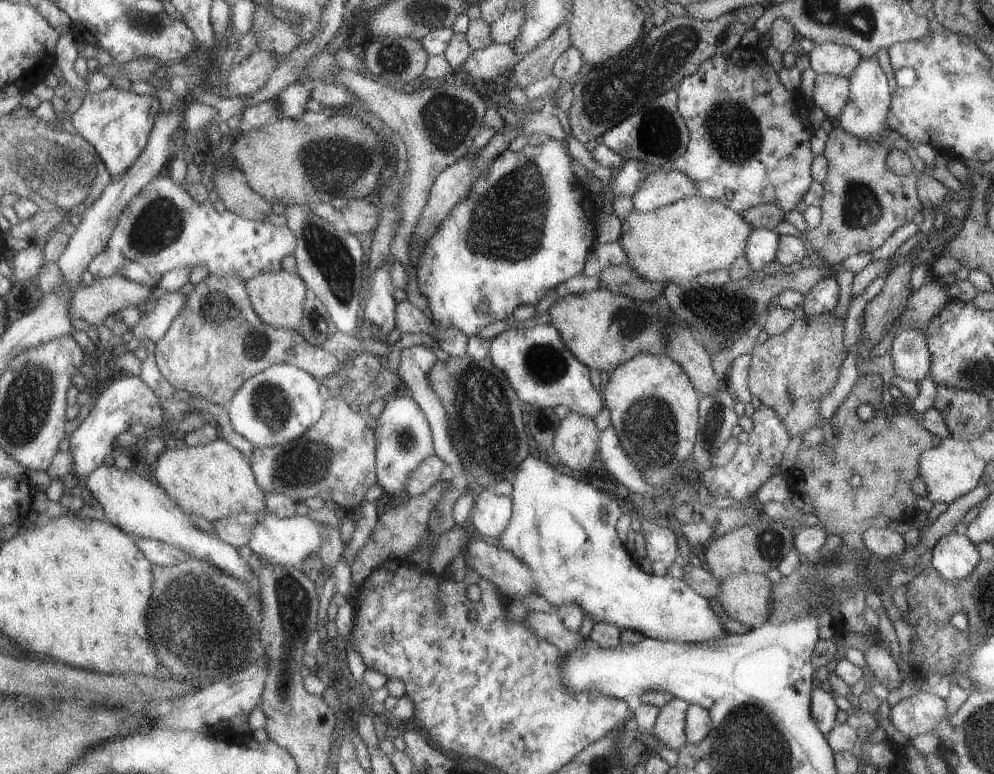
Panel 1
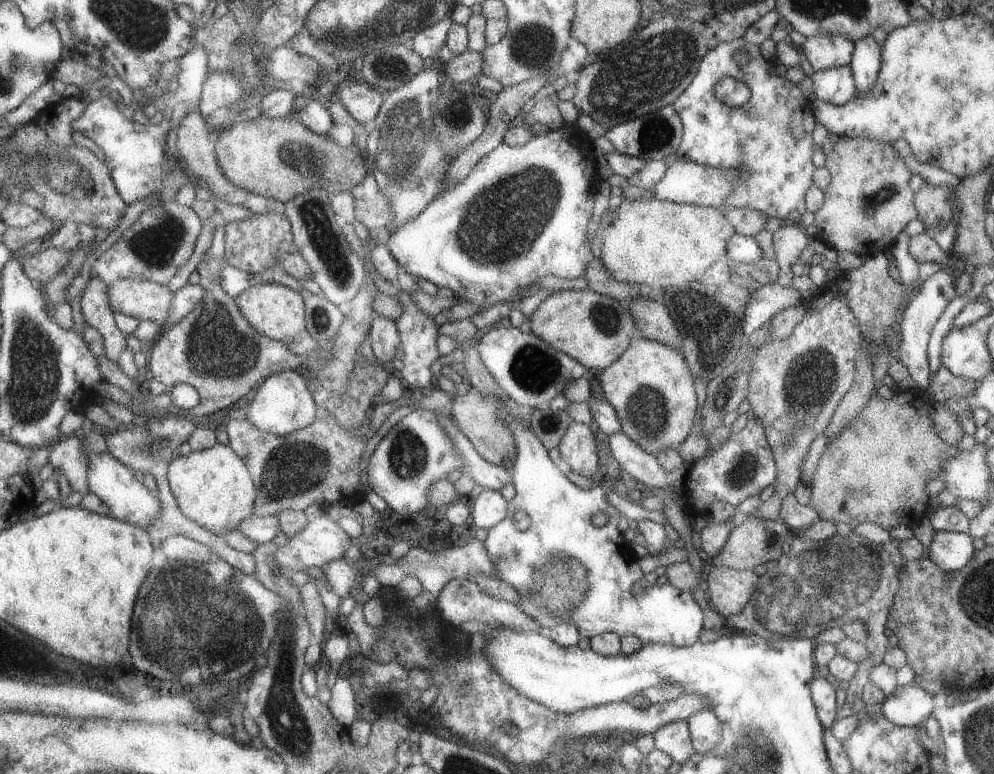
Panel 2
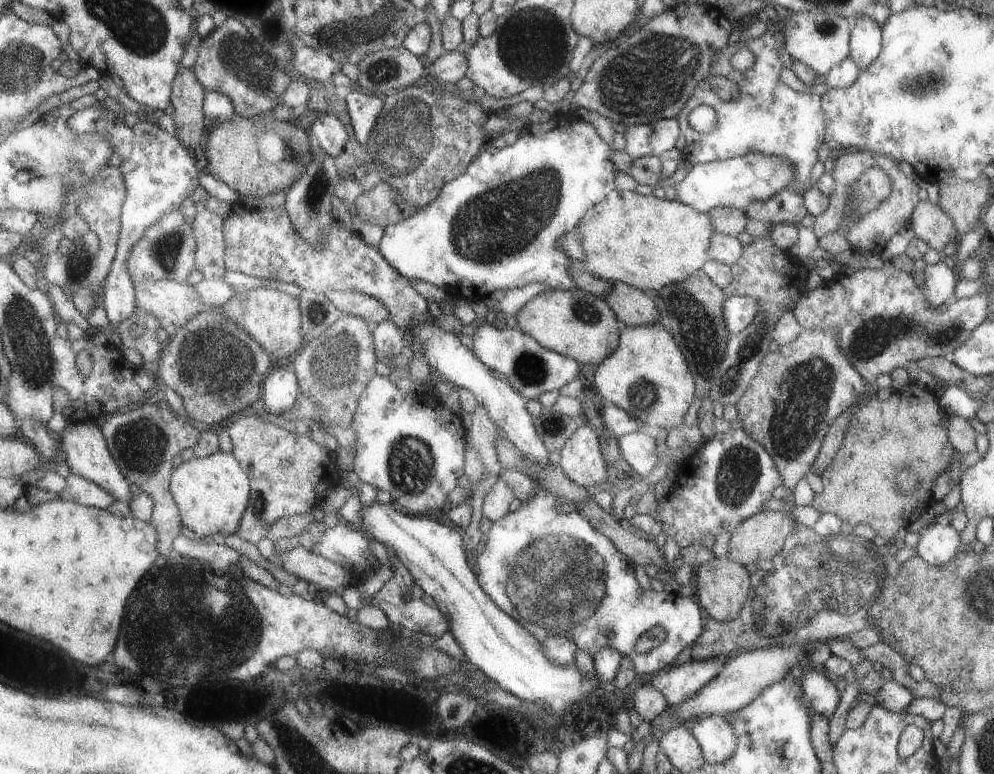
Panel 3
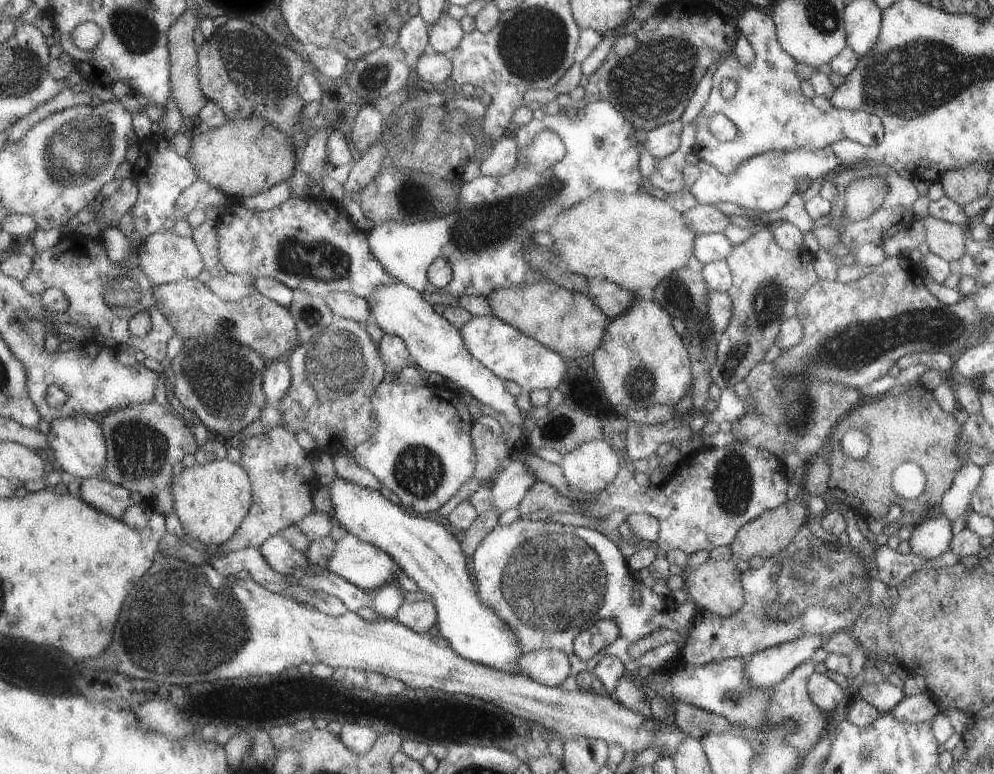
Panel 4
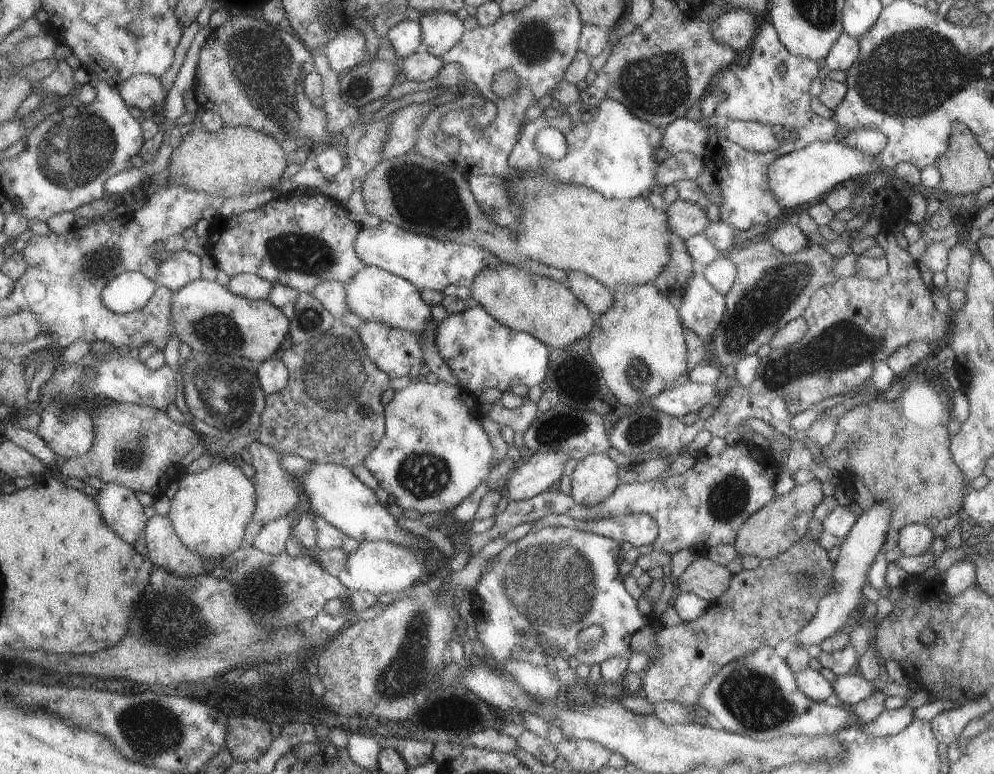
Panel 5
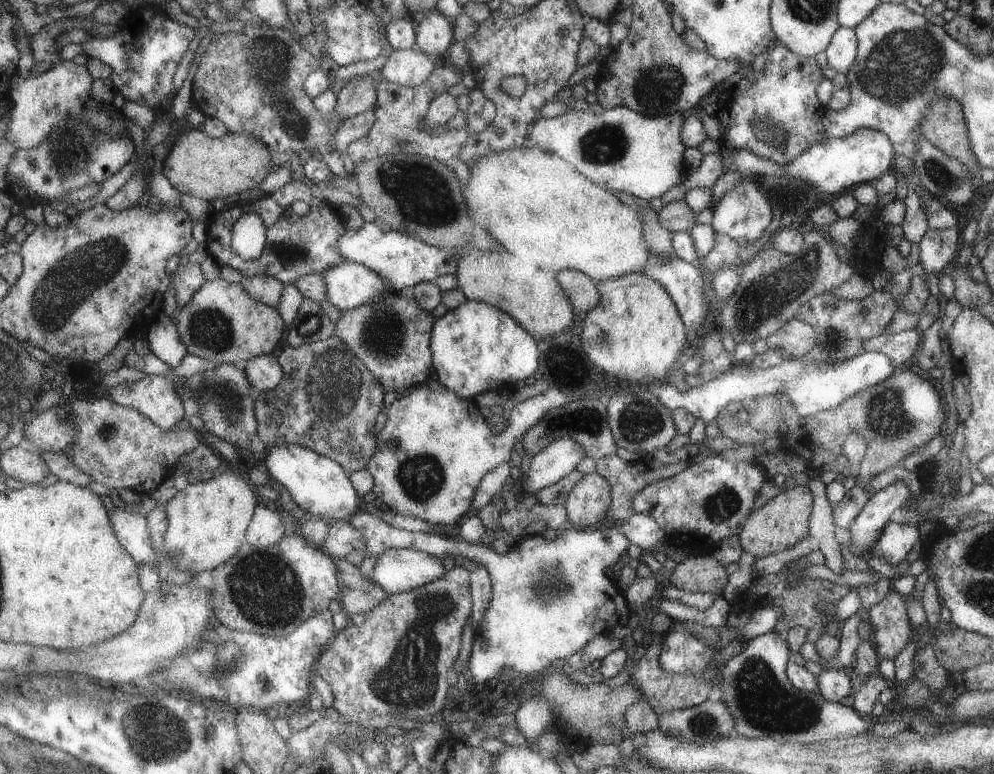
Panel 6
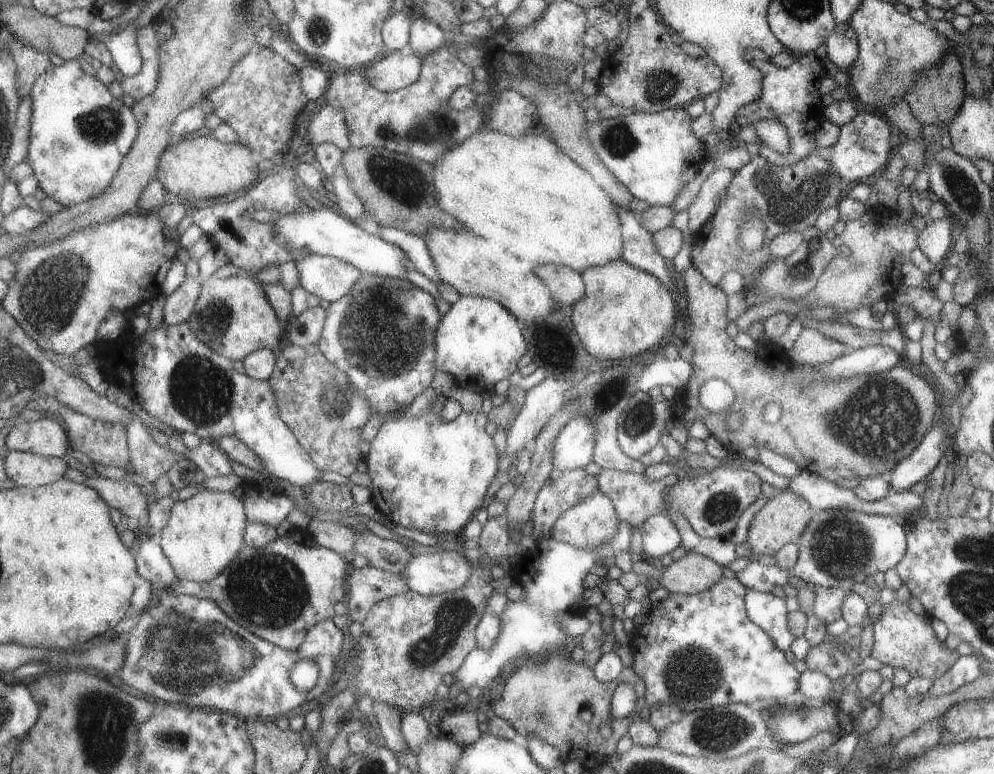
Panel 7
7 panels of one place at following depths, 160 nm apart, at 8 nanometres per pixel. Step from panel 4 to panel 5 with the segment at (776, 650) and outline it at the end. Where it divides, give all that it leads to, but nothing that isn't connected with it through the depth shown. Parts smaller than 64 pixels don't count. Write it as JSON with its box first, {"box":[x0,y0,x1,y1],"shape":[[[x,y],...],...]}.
{"box":[793,502,890,648],"shape":[[[874,502],[870,508],[859,512],[855,522],[841,540],[839,554],[830,570],[829,590],[826,590],[821,600],[817,602],[817,610],[815,610],[813,618],[805,626],[802,626],[801,630],[793,637],[805,648],[811,644],[818,644],[837,629],[843,629],[848,614],[861,598],[860,589],[866,580],[869,566],[885,542],[889,532],[889,517],[890,508],[885,503]]]}

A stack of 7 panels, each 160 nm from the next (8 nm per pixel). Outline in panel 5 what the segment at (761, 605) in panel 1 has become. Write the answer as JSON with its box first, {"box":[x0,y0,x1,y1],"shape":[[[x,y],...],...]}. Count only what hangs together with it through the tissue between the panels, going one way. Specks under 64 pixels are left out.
{"box":[673,557,733,603],"shape":[[[698,557],[673,582],[677,591],[693,593],[714,603],[729,590],[733,575],[727,566]]]}

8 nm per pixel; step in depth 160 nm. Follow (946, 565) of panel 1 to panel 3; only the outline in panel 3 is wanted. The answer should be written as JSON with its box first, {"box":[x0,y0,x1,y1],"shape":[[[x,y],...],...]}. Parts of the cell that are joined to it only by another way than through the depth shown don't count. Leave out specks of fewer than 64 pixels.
{"box":[914,520,963,566],"shape":[[[936,520],[923,528],[914,544],[916,556],[925,560],[926,565],[941,566],[963,549],[961,534],[945,521]]]}

